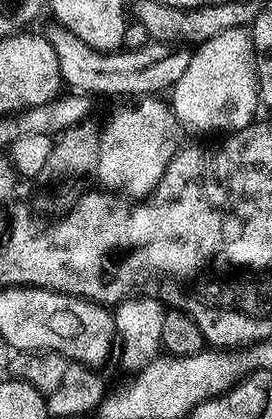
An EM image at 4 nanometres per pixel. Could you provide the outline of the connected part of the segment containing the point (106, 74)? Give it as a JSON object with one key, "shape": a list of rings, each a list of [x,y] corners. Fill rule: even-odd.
{"shape":[[[51,22],[45,29],[45,35],[49,46],[53,46],[53,54],[57,54],[62,83],[66,87],[68,84],[71,87],[68,89],[79,94],[105,92],[111,96],[135,96],[131,98],[163,94],[175,87],[181,74],[185,74],[185,66],[189,66],[191,61],[191,52],[186,47],[158,42],[110,54],[98,52],[93,50],[93,46],[85,46],[85,42],[77,38],[77,34],[65,30],[65,26],[58,22]]]}

